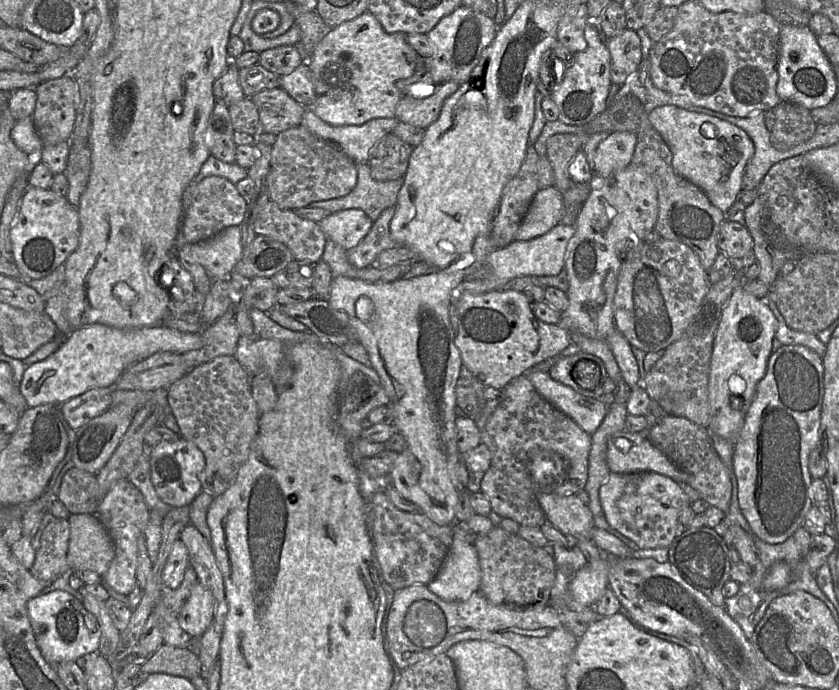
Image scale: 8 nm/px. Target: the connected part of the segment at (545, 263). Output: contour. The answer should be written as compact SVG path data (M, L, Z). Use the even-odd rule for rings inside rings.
M558 224L544 235L527 241L515 240L504 248L493 250L486 259L486 263L492 268L492 274L479 280L464 280L460 284L460 292L484 294L500 290L507 281L513 278L526 275L558 275L564 269L567 246L574 233L574 225Z

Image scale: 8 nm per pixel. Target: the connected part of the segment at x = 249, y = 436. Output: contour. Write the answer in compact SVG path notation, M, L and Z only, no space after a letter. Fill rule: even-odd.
M233 355L218 356L194 368L168 388L169 412L180 428L182 438L194 443L204 454L205 468L200 473L202 490L217 497L236 481L238 472L246 462L252 441L258 432L259 411L252 396L250 375Z

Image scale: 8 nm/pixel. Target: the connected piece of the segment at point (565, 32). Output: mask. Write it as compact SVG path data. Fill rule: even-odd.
M586 4L569 8L558 24L557 39L572 53L585 50L587 42L584 37L584 29L588 23Z

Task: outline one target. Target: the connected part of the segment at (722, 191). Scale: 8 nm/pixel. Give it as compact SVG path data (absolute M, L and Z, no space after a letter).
M674 105L656 107L648 118L672 152L674 171L699 187L715 207L726 213L741 191L744 170L754 155L749 135L730 122Z

